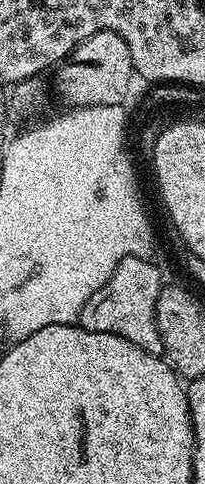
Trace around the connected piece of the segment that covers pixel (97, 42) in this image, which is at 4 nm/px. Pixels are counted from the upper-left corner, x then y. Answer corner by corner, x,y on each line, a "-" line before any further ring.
111,31
92,33
92,37
84,40
65,61
58,64
53,75
59,93
70,102
67,104
71,108
96,105
117,107
130,87
130,79
135,78
132,57
128,53
128,45
124,45
124,37

